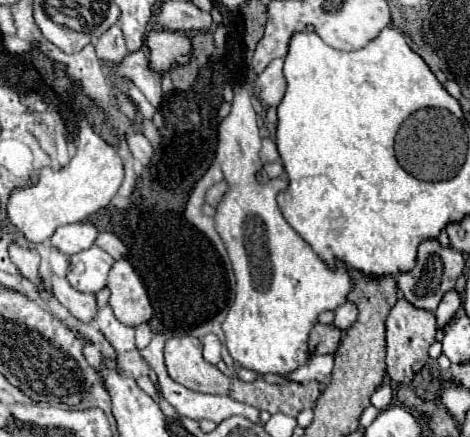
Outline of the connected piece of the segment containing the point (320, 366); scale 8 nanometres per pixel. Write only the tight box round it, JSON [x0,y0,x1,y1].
[287,355,333,383]

